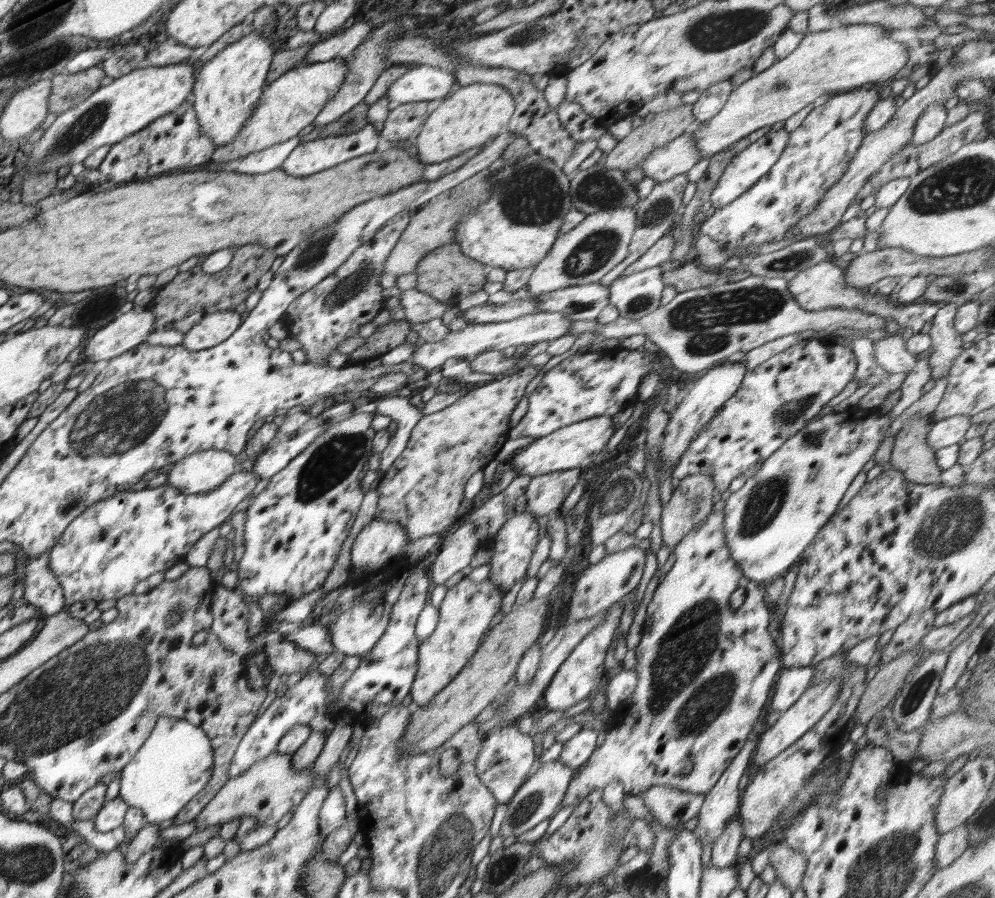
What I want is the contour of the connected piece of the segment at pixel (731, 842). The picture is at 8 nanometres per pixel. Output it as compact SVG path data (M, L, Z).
M739 810L731 816L731 820L722 832L722 836L712 847L711 864L716 868L724 868L739 865L738 848L741 841L744 839L743 824L740 822L740 817L737 817Z

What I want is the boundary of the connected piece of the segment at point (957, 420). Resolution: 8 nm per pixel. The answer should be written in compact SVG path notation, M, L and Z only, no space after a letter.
M956 415L944 420L933 421L926 443L934 451L958 444L962 437L969 436L975 429L974 425L970 423L970 418L970 415Z

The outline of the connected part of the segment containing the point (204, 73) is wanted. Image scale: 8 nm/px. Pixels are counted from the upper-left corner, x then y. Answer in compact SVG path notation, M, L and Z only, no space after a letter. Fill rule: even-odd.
M248 34L229 44L208 62L199 64L200 72L193 85L194 110L202 132L208 135L216 147L229 143L237 136L266 88L266 76L270 72L275 52L268 41L258 34Z

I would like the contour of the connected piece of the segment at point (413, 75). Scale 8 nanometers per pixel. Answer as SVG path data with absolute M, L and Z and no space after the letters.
M408 66L406 73L392 82L383 98L389 100L390 109L407 102L430 101L435 104L461 88L456 81L455 73L437 66Z

